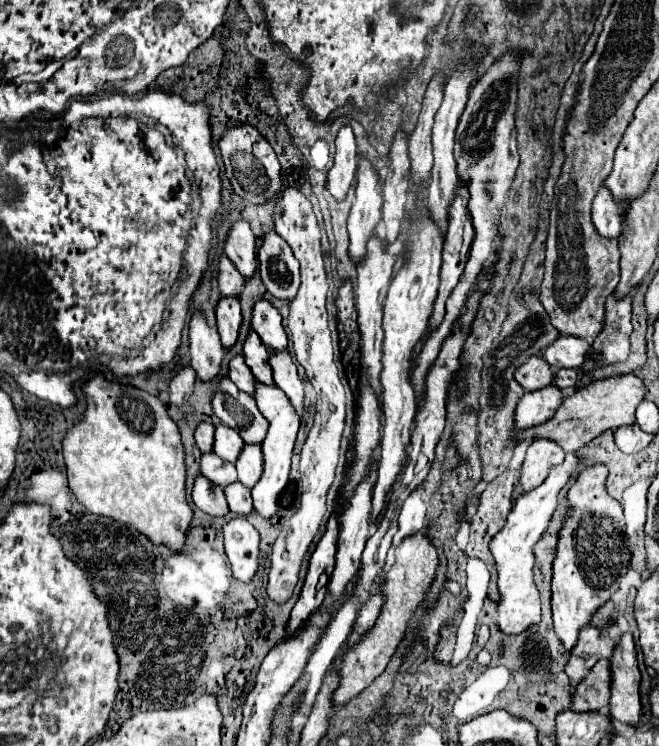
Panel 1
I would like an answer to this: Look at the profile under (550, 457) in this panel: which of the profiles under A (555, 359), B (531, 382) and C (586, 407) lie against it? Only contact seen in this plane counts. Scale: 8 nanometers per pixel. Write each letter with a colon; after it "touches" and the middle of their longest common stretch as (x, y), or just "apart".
A: apart
B: apart
C: touches (552, 441)

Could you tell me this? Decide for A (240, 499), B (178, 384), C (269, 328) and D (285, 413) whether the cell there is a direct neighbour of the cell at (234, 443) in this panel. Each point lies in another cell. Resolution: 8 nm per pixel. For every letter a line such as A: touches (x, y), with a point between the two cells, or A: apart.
A: apart
B: apart
C: apart
D: apart

